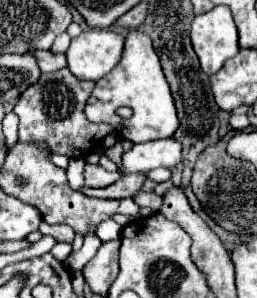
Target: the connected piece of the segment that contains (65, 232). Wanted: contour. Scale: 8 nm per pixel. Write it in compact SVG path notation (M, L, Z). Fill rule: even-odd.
M40 223L38 231L42 235L52 235L56 241L66 241L66 243L72 243L74 239L74 231L68 227L68 225L48 225L48 223Z

